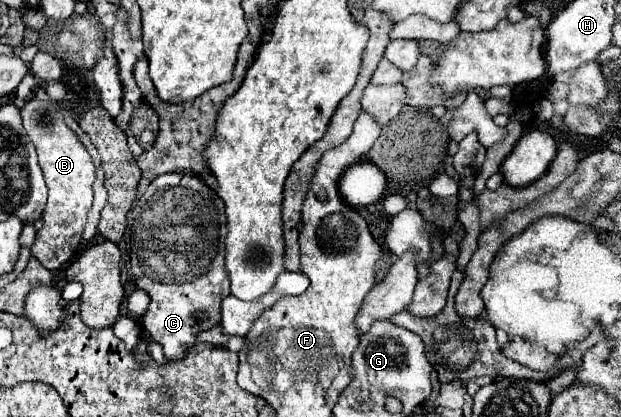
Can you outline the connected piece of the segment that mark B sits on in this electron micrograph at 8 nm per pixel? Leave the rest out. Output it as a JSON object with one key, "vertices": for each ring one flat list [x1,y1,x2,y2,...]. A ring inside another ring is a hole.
{"vertices":[[29,100,21,108,23,128,27,130,27,136,35,144,39,166,43,170,47,188,49,188,49,200,43,212,43,228,37,232,37,240,31,246,31,254,49,270,57,270,65,266,69,260,73,260,81,234,87,222,87,212,93,202,93,180,95,180,95,166,85,150,85,146,77,140,75,132,63,122,61,112,55,108,53,102,41,102,41,100]]}

